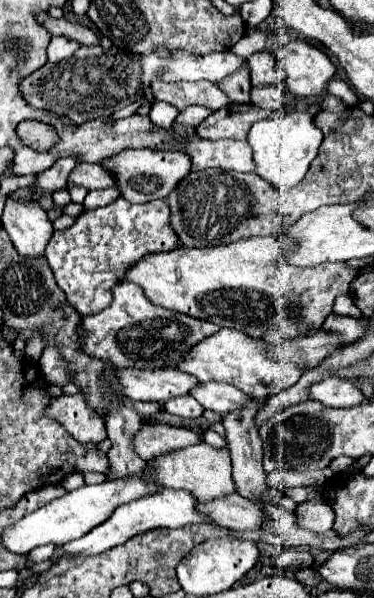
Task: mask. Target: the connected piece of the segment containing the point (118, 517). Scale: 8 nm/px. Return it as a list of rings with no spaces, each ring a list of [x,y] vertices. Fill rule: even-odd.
[[[164,488],[152,496],[144,496],[144,498],[138,498],[138,500],[132,500],[128,504],[120,504],[110,520],[98,524],[96,528],[92,528],[86,536],[78,538],[78,540],[72,540],[72,542],[66,542],[62,546],[56,546],[54,548],[54,554],[50,556],[50,560],[60,560],[62,556],[94,556],[94,554],[102,554],[114,546],[120,546],[124,544],[128,538],[132,538],[134,534],[142,534],[151,529],[156,528],[180,528],[187,524],[199,524],[202,522],[210,522],[210,520],[204,520],[196,510],[196,500],[190,492],[184,492],[184,490],[170,490],[170,488]],[[178,506],[178,510],[176,510]],[[178,512],[178,514],[176,514]]]

